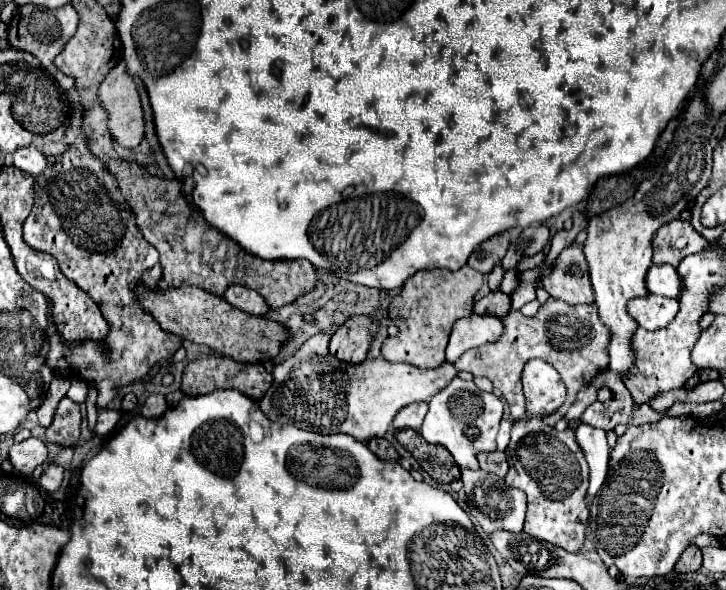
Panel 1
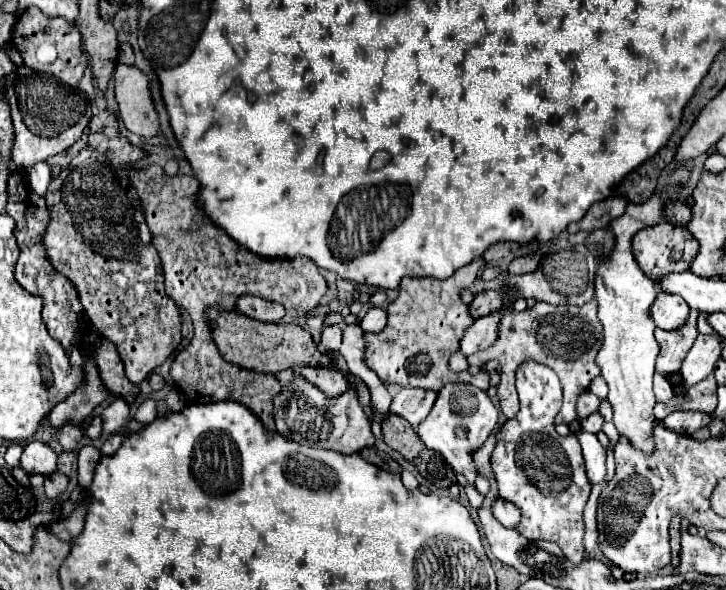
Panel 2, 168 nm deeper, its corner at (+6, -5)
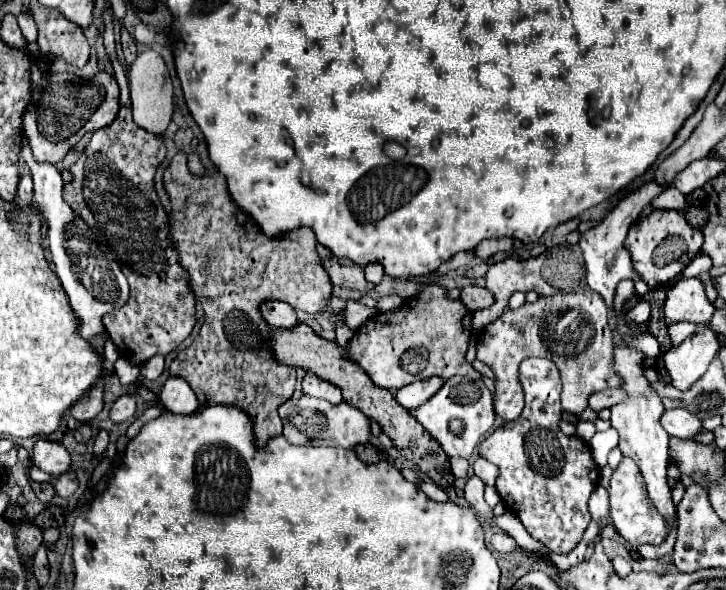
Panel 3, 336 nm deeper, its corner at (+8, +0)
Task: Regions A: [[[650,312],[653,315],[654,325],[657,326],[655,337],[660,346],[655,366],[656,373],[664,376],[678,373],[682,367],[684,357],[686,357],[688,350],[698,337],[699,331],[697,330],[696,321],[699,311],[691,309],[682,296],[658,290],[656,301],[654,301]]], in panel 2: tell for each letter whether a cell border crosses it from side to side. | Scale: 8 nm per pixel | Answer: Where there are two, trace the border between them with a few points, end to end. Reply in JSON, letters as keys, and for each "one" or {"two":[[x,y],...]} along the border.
{"A":{"two":[[691,309],[685,321],[678,327],[668,330],[657,328]]}}

